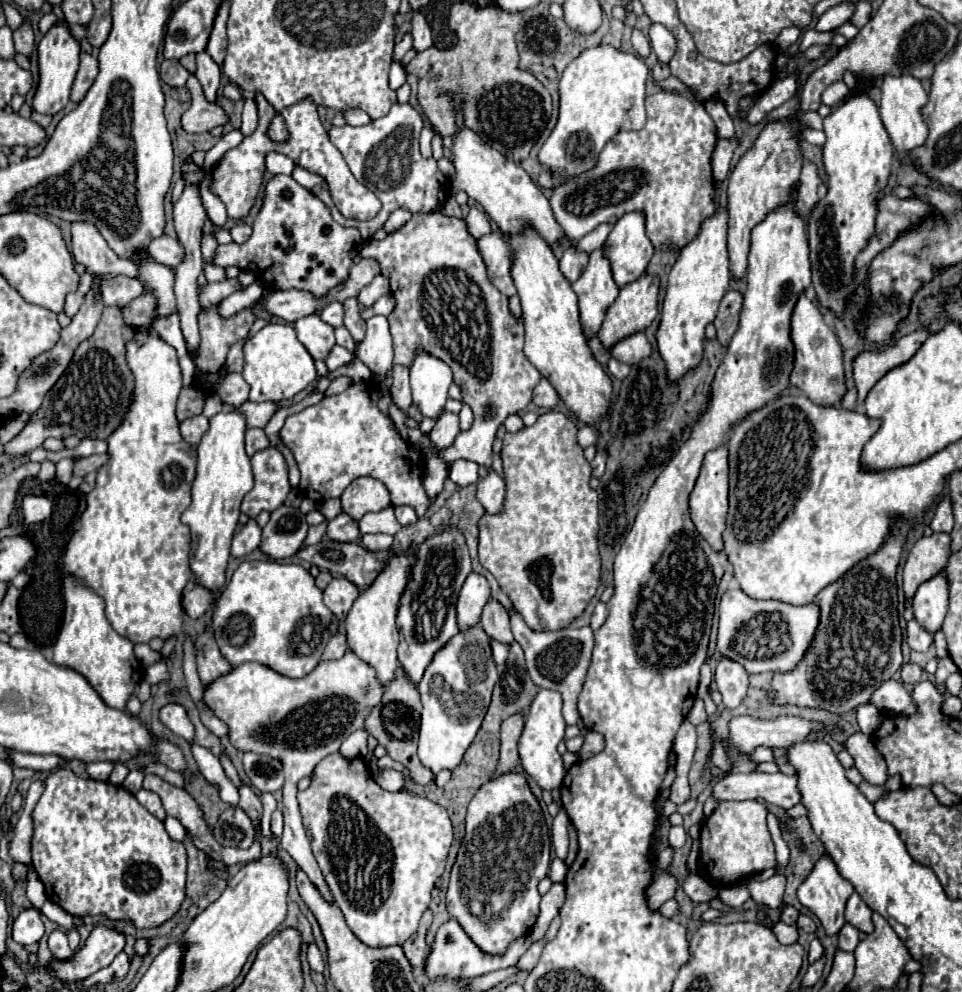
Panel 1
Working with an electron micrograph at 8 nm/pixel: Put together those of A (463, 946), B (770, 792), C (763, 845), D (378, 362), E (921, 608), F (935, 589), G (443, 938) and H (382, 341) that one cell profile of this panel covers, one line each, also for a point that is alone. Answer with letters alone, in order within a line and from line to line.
A G
B
C
D H
E F

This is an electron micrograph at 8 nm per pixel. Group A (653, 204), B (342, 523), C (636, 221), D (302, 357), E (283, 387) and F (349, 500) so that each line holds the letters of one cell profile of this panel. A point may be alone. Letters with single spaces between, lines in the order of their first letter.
A
B
C
D E
F

